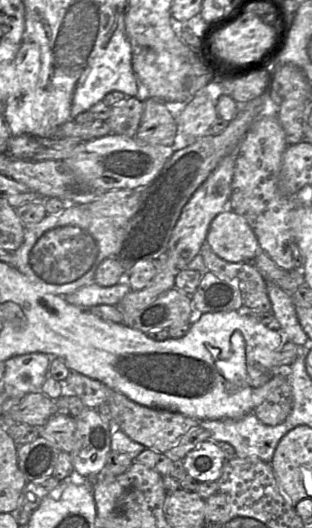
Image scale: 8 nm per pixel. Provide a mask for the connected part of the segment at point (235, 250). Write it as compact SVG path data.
M232 210L221 212L212 220L205 243L218 257L231 263L252 262L260 251L248 222Z

